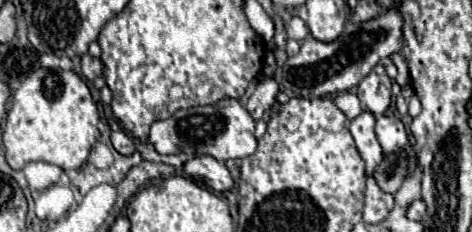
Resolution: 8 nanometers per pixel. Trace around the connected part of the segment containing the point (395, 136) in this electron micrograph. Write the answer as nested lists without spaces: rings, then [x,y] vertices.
[[[378,115],[376,117],[376,137],[378,137],[384,153],[394,153],[398,149],[412,151],[406,129],[404,129],[402,121],[396,117]]]

